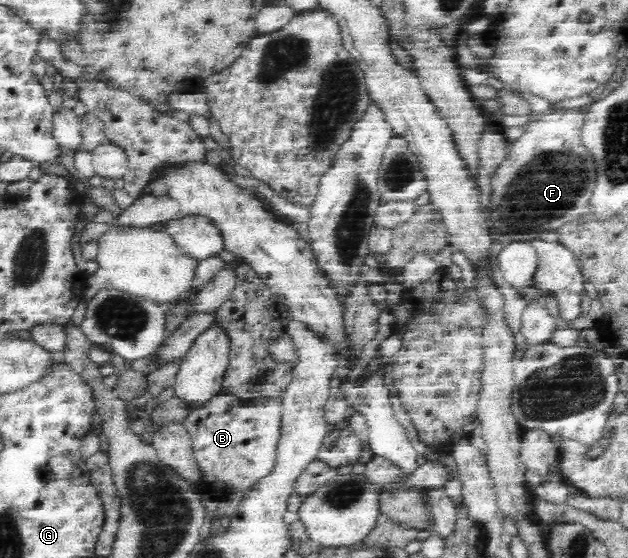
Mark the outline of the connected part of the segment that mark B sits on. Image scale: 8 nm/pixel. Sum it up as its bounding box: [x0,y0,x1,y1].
[183,394,282,494]

